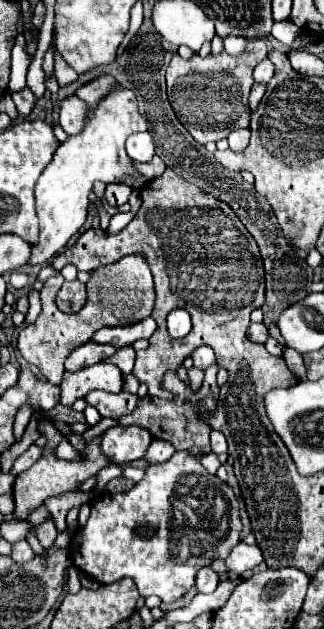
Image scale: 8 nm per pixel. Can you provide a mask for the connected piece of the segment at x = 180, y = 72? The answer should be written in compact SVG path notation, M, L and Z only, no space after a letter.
M249 40L239 56L229 56L221 52L217 56L209 54L201 58L195 54L183 60L175 54L167 66L167 94L169 102L179 118L179 122L189 130L189 134L199 144L219 142L227 138L237 128L249 128L249 92L253 86L253 68L267 58L265 40Z

